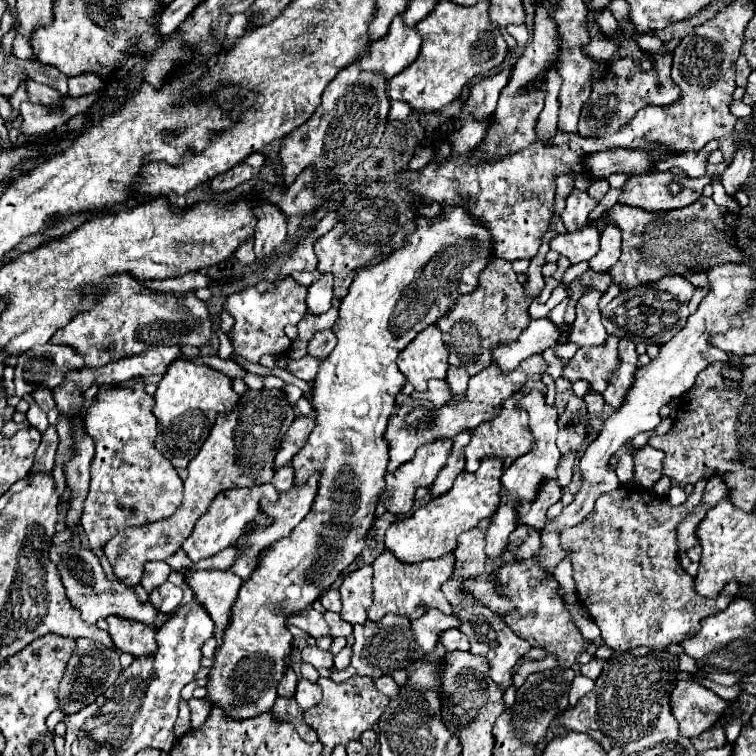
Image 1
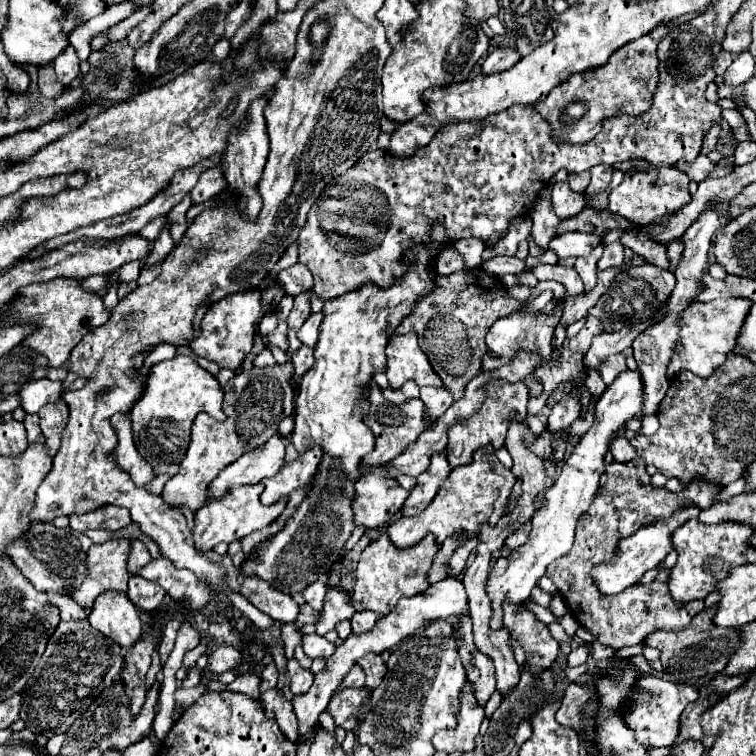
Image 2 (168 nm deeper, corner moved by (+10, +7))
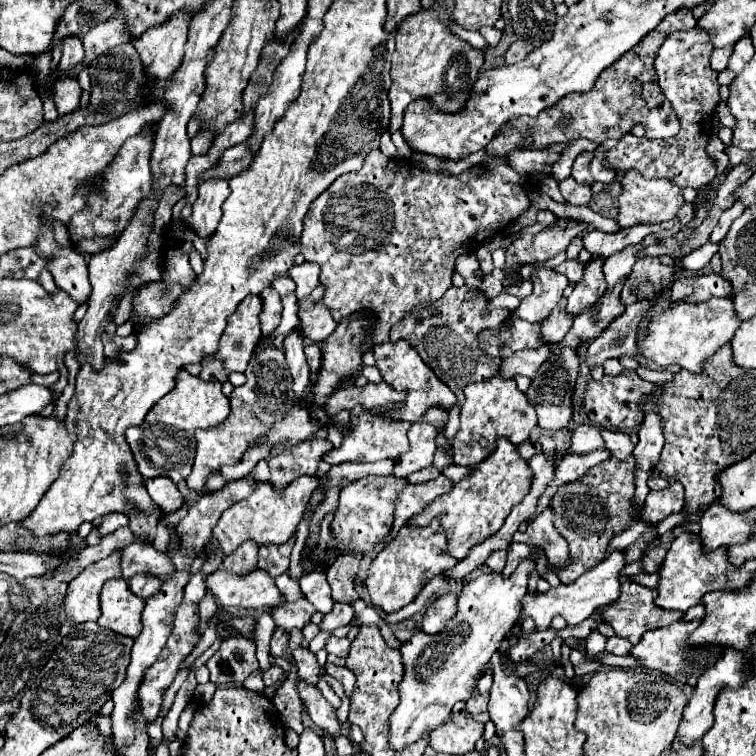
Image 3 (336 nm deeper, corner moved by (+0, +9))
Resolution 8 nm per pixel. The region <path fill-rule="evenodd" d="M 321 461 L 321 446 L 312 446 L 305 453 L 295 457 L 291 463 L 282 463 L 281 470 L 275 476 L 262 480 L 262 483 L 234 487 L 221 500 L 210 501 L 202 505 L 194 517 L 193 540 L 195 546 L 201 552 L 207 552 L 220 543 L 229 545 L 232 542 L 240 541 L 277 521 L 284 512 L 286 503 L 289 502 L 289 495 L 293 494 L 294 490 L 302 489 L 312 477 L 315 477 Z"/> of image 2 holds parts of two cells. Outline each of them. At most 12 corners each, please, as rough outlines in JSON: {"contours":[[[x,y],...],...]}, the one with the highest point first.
{"contours":[[[315,445],[262,480],[271,505],[315,477],[322,448]],[[263,483],[234,487],[195,513],[201,552],[277,521],[289,497],[261,502]]]}

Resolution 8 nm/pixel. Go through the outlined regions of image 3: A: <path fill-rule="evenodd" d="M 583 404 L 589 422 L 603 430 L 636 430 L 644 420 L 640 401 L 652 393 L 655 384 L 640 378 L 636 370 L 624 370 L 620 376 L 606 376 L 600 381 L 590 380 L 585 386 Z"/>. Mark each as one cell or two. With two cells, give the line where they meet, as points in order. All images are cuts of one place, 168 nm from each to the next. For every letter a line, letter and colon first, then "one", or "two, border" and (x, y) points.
A: one

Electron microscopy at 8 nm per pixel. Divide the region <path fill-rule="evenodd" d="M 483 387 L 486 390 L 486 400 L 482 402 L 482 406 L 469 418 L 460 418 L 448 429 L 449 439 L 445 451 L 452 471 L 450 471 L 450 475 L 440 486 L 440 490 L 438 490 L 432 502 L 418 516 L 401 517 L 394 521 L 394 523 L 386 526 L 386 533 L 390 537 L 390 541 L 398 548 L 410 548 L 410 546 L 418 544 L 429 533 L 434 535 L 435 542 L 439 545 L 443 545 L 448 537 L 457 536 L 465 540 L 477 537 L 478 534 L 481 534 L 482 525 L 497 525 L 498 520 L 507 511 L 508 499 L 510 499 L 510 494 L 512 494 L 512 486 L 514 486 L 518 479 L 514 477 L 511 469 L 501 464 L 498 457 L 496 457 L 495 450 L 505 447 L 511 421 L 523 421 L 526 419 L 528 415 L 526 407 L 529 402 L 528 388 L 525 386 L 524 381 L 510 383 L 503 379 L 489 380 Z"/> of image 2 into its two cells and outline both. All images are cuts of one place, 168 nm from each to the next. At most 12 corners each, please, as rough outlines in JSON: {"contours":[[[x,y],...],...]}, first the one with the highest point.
{"contours":[[[489,380],[486,400],[448,429],[450,467],[486,445],[505,447],[527,417],[524,381]],[[493,446],[452,468],[424,512],[386,533],[410,548],[429,533],[465,540],[504,516],[511,469]]]}

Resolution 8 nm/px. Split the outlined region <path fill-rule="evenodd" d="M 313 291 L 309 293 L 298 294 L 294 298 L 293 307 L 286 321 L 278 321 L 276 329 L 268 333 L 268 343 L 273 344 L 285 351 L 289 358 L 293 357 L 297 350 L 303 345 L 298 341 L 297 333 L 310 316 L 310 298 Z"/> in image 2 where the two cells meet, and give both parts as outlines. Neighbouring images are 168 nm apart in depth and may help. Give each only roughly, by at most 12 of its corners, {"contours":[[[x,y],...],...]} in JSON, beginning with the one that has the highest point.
{"contours":[[[313,291],[298,294],[288,315],[287,350],[293,357],[303,345],[297,333],[310,316]],[[278,321],[268,343],[287,350],[287,323]]]}

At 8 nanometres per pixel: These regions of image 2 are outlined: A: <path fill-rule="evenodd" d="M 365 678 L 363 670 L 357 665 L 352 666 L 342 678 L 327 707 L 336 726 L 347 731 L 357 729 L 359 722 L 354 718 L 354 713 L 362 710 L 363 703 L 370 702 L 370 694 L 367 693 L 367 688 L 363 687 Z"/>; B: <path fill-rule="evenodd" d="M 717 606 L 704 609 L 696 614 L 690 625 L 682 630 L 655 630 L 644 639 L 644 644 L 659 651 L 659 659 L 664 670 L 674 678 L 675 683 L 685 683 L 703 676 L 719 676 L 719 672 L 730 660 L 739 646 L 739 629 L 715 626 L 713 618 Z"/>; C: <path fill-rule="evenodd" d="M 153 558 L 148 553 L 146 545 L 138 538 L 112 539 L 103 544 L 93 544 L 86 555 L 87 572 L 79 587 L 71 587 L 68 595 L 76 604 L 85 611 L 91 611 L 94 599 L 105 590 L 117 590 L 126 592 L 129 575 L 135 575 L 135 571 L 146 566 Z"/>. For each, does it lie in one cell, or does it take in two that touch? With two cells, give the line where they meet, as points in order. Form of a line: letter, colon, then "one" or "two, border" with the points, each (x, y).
A: two, border (363, 687), (345, 688), (335, 693)
B: one
C: two, border (129, 539), (126, 568), (130, 573)

